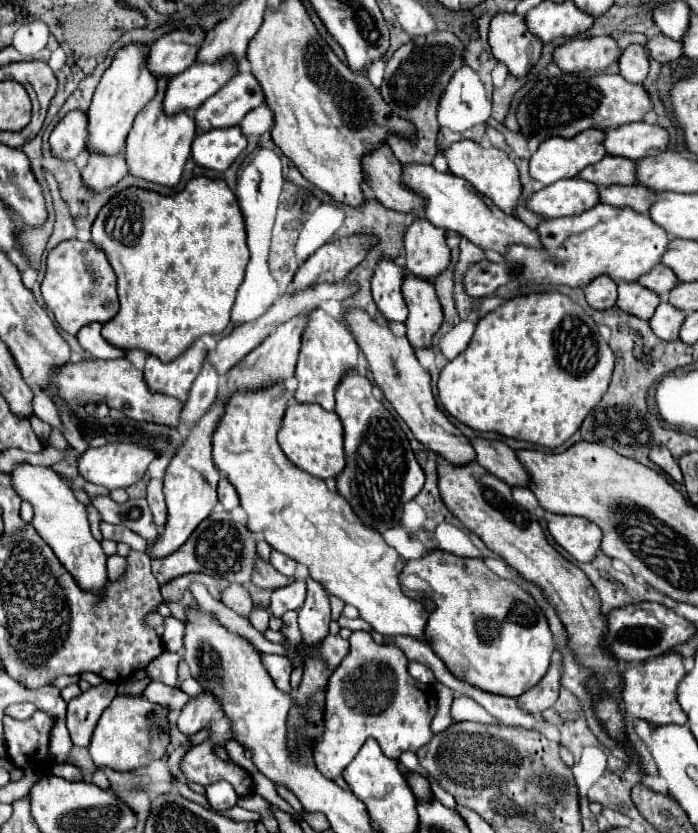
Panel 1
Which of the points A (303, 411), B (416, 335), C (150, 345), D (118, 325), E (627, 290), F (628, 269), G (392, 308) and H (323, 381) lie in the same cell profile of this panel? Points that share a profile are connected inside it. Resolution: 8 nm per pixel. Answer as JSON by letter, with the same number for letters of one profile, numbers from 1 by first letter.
{"A":1,"B":2,"C":3,"D":3,"E":4,"F":5,"G":6,"H":7}

